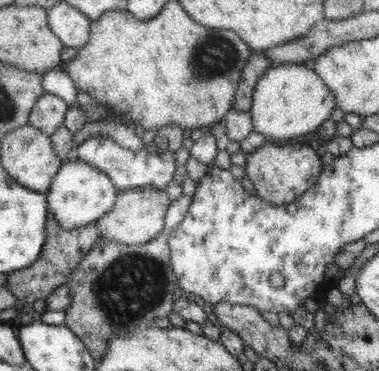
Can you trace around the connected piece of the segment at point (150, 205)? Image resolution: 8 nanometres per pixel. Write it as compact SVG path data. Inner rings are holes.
M139 187L121 191L117 202L108 215L96 221L100 239L116 240L122 244L140 245L156 239L166 228L166 214L172 204L165 190Z

